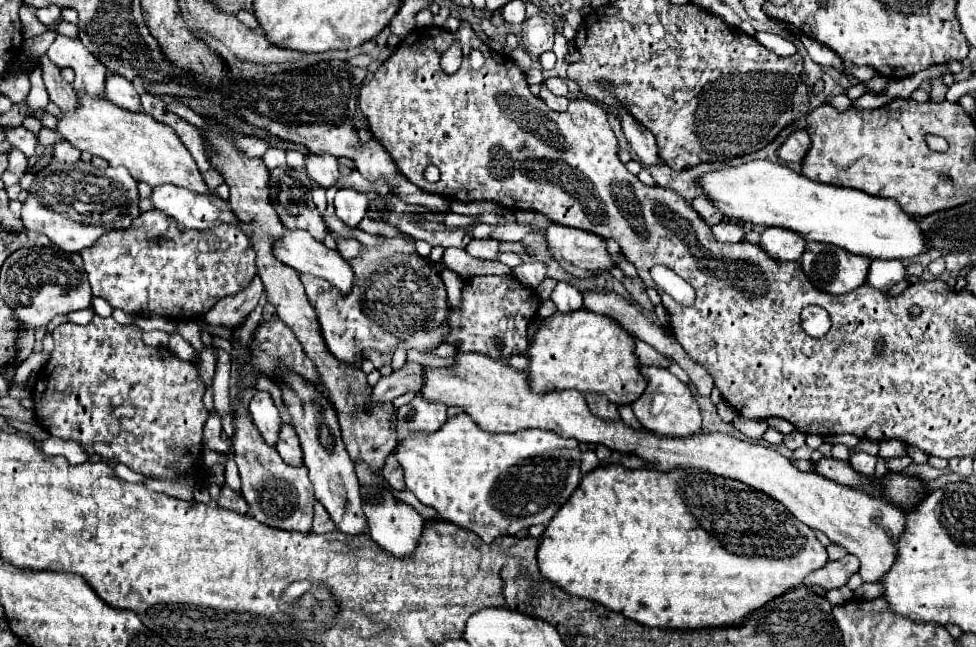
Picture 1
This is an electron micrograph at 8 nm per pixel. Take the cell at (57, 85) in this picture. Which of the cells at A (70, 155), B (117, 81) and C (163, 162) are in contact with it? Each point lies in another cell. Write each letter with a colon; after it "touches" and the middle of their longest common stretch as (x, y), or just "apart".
A: apart
B: apart
C: touches (72, 111)

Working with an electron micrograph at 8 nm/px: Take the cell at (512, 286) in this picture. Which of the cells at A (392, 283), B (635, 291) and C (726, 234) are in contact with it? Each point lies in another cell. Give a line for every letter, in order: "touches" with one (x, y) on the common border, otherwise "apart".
A: touches (445, 324)
B: apart
C: apart

